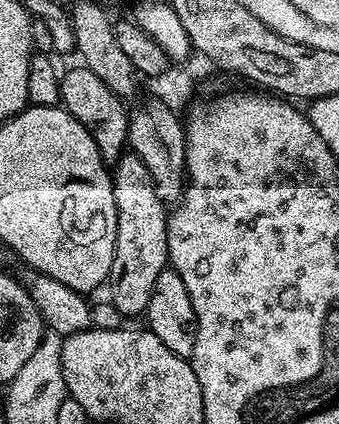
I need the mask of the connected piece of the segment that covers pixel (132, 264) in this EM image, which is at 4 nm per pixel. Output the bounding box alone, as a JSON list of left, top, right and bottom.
[107,152,169,316]

